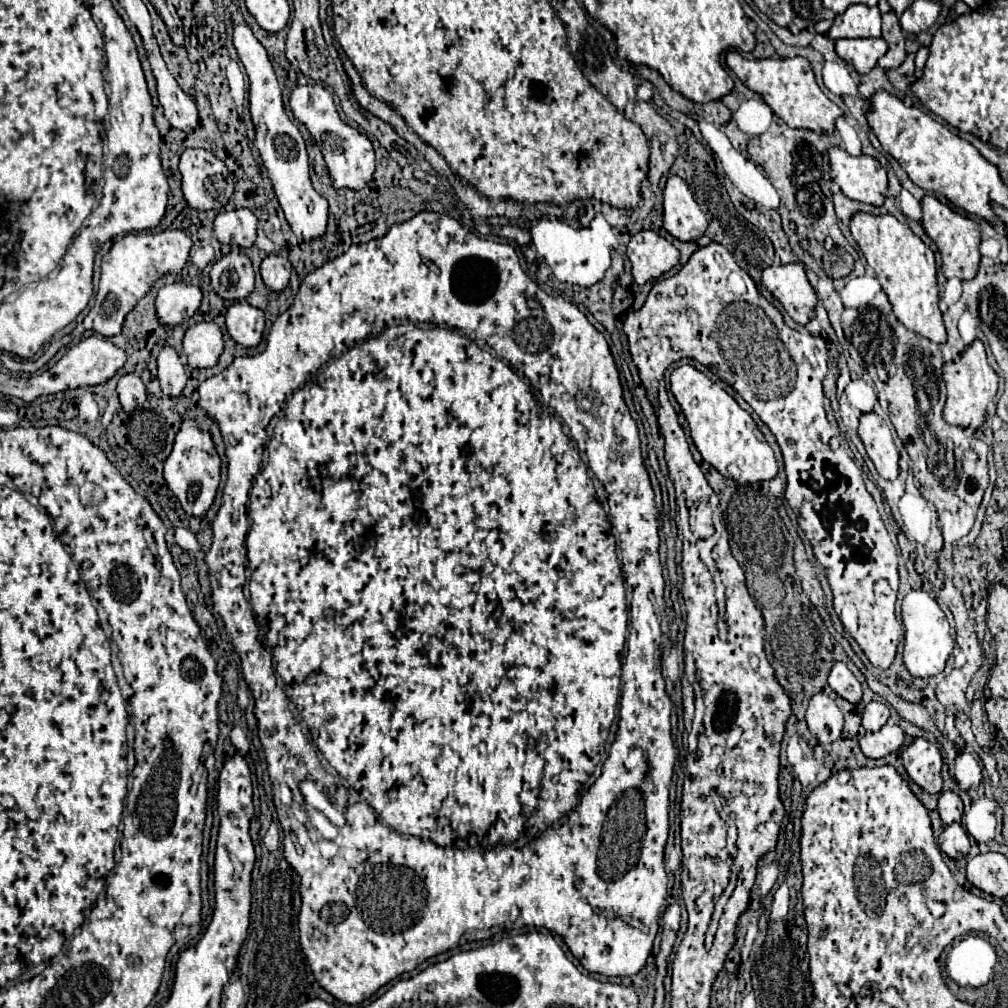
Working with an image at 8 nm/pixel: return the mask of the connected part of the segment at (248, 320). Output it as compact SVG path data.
M234 302L226 312L226 328L230 338L242 346L258 346L264 332L264 312L248 302Z

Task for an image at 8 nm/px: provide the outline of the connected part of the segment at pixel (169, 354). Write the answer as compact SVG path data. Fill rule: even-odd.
M164 346L156 358L158 364L158 380L162 386L162 392L168 396L180 396L186 384L186 370L178 356L178 352L172 346Z

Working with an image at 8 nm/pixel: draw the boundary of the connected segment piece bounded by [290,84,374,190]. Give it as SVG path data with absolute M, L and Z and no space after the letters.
M318 84L296 86L290 94L290 108L292 108L292 114L308 128L308 132L320 146L320 152L328 164L330 178L334 180L336 188L346 186L352 190L360 190L360 188L364 188L364 184L368 184L372 180L372 174L374 174L372 142L368 140L366 134L358 132L356 128L352 128L340 120L336 108L334 108L332 96L324 86L318 86Z

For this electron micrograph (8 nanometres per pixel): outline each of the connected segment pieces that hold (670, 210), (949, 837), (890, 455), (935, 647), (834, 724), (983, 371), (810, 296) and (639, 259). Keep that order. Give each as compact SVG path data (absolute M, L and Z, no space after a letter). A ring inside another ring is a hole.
M670 176L664 188L664 228L682 242L698 240L708 220L694 200L688 184L680 176Z
M960 822L946 826L938 838L938 844L950 858L962 858L962 856L968 856L968 852L970 852L968 832L964 830L964 826Z
M870 412L860 416L860 426L858 426L858 436L866 446L866 452L870 460L874 462L878 474L886 480L896 480L898 478L898 448L892 442L890 428L886 422Z
M912 590L902 600L902 620L906 628L906 640L904 640L904 666L912 676L930 678L944 670L948 658L952 656L954 640L950 636L948 620L938 606L938 602L924 590Z
M814 694L806 710L806 722L820 742L834 742L840 738L844 716L832 698L826 694Z
M974 340L968 346L968 350L960 356L958 362L944 364L942 376L944 376L946 388L948 388L944 418L950 424L956 424L956 426L962 426L962 428L968 428L968 426L972 426L974 430L980 428L986 422L988 402L992 402L992 398L996 396L996 390L998 390L998 374L988 364L984 344L980 340Z
M802 264L770 266L762 272L762 284L784 306L794 322L808 324L812 320L818 298L804 274Z
M642 230L632 236L628 244L628 258L632 262L632 276L638 286L660 278L680 262L680 252L652 230Z

